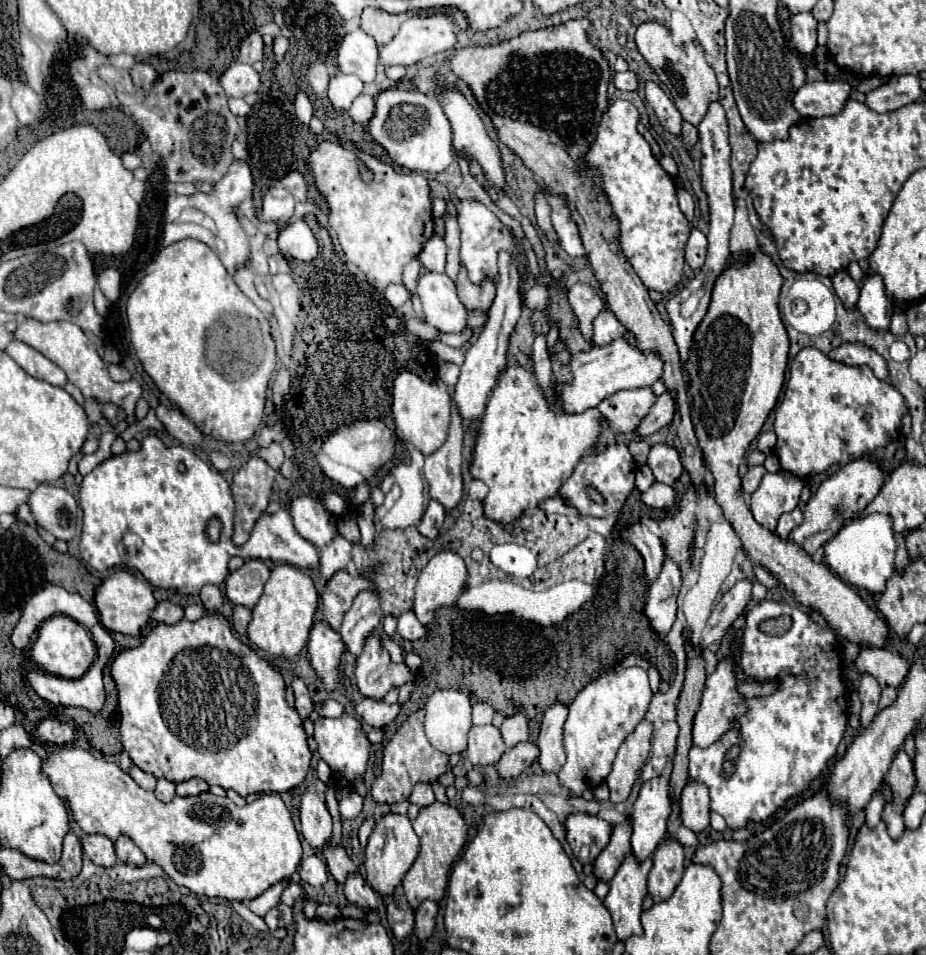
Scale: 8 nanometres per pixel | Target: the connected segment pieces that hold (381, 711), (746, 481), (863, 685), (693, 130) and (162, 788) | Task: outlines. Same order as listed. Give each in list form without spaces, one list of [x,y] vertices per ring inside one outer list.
[[[363,699],[361,703],[357,703],[355,711],[371,727],[383,727],[383,725],[391,723],[397,717],[399,703],[389,705],[383,699],[379,699],[379,701],[375,701],[375,699]]]
[[[749,465],[749,471],[743,475],[741,479],[741,487],[747,491],[747,493],[753,493],[757,487],[759,487],[759,481],[765,473],[765,467],[763,465]]]
[[[863,675],[857,693],[859,693],[859,699],[861,699],[861,719],[859,719],[861,725],[859,725],[859,729],[865,729],[873,721],[873,717],[877,715],[877,711],[879,711],[879,693],[881,693],[881,687],[879,687],[879,683],[877,683],[875,677]]]
[[[683,121],[683,141],[685,141],[687,145],[691,145],[691,147],[699,141],[697,127],[695,127],[695,125],[691,125],[691,123],[687,123],[687,121]]]
[[[159,779],[157,787],[155,787],[155,797],[159,801],[165,801],[165,803],[171,801],[175,797],[175,785],[171,781],[167,781],[167,779]]]

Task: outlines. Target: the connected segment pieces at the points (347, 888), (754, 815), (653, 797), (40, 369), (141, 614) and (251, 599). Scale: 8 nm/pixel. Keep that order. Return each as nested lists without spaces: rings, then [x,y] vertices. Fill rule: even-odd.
[[[349,875],[343,885],[343,891],[349,903],[359,905],[363,909],[379,909],[383,905],[381,897],[365,883],[361,875]]]
[[[761,601],[757,607],[753,607],[747,613],[747,625],[743,633],[743,647],[739,665],[743,673],[747,673],[753,679],[759,681],[779,681],[781,687],[769,695],[769,697],[755,697],[747,699],[749,711],[741,717],[741,729],[739,731],[727,731],[717,743],[701,749],[691,747],[689,753],[689,779],[701,781],[709,787],[711,795],[711,809],[725,817],[729,829],[743,829],[747,821],[765,821],[771,817],[779,807],[785,805],[785,801],[801,793],[809,787],[811,779],[817,777],[827,761],[837,753],[837,745],[843,739],[843,731],[847,725],[847,687],[843,679],[843,659],[841,659],[841,643],[829,629],[819,629],[811,617],[801,609],[779,601]],[[789,615],[793,619],[791,627],[783,635],[769,635],[761,631],[761,623],[769,621],[773,617]],[[733,745],[741,747],[737,769],[731,775],[731,779],[721,777],[721,763],[725,757],[725,751]]]
[[[659,775],[657,779],[645,781],[631,813],[631,847],[633,855],[643,861],[667,835],[667,819],[671,815],[669,779]]]
[[[13,339],[9,343],[9,347],[5,349],[5,353],[11,359],[15,359],[35,379],[43,379],[43,381],[57,385],[57,387],[63,387],[67,383],[65,373],[53,361],[49,361],[45,355],[41,355],[39,351],[35,351],[33,347],[29,347],[23,341]]]
[[[121,569],[121,571],[113,573],[111,577],[107,577],[101,583],[101,587],[95,593],[95,605],[97,605],[97,611],[99,611],[101,623],[109,631],[119,631],[119,633],[137,637],[147,627],[147,623],[149,623],[149,619],[153,615],[153,607],[157,605],[157,601],[155,601],[153,593],[151,593],[149,583],[145,583],[137,575]]]
[[[249,559],[237,571],[233,571],[225,581],[227,599],[233,605],[243,605],[253,609],[263,595],[263,585],[269,579],[269,567],[263,561]]]

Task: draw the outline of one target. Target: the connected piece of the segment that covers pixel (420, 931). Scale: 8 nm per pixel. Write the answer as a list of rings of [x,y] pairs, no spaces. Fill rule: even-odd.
[[[423,901],[415,911],[415,933],[419,939],[427,939],[433,933],[435,917],[437,917],[437,903],[435,901]]]

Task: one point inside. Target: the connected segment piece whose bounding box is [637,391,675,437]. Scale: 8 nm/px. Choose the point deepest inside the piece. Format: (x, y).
(661, 414)

